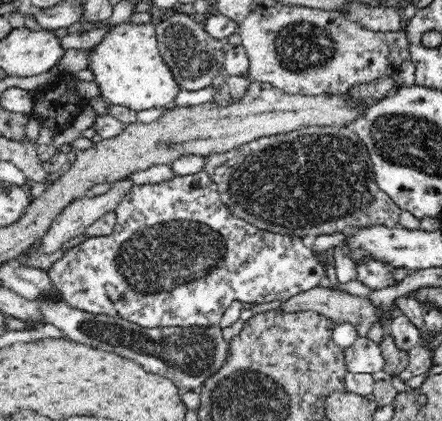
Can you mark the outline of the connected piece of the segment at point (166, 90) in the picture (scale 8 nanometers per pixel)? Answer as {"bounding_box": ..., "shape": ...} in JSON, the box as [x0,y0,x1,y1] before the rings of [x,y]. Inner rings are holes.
{"bounding_box":[90,24,181,111],"shape":[[[128,24],[114,26],[91,52],[90,71],[96,76],[95,82],[101,95],[114,105],[123,105],[134,111],[162,109],[175,101],[181,90],[169,65],[159,52],[155,25]]]}

